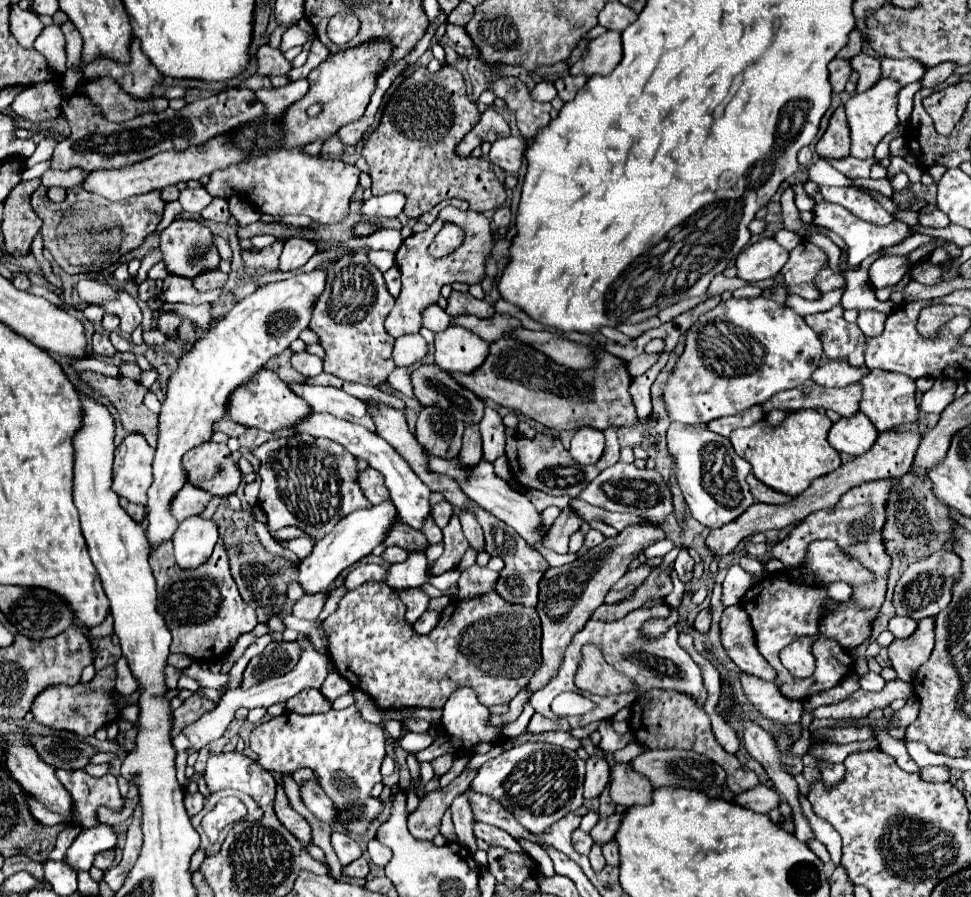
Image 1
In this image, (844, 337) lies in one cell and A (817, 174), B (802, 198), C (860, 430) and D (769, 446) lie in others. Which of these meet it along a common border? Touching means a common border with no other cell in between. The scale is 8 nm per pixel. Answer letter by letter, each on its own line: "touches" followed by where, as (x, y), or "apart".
A: apart
B: apart
C: apart
D: apart

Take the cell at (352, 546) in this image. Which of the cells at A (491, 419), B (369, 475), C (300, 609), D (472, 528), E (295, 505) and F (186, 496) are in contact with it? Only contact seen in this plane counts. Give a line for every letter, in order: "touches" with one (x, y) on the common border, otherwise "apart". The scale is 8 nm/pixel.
A: apart
B: touches (381, 503)
C: touches (313, 594)
D: apart
E: touches (343, 518)
F: apart

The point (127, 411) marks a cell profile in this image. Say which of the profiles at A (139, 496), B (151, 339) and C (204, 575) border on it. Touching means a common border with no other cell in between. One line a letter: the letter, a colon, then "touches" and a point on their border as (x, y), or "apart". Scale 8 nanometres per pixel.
A: touches (144, 438)
B: apart
C: apart

